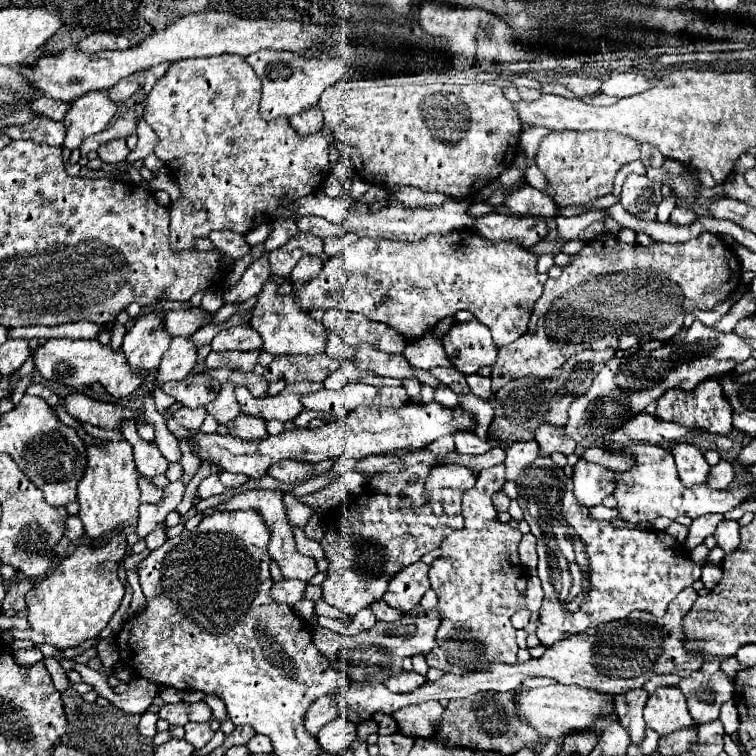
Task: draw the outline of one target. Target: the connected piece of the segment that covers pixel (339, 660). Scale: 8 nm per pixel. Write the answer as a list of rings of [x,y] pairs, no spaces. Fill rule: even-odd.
[[[418,603],[408,613],[404,613],[402,619],[394,623],[376,621],[370,629],[352,635],[352,639],[348,639],[350,635],[336,635],[324,627],[316,627],[312,631],[312,637],[314,645],[318,645],[318,649],[328,657],[334,669],[340,669],[344,673],[356,673],[358,667],[372,667],[372,679],[384,681],[388,675],[396,675],[402,671],[404,657],[428,655],[432,651],[440,621],[442,615],[438,613],[438,609],[426,609]]]

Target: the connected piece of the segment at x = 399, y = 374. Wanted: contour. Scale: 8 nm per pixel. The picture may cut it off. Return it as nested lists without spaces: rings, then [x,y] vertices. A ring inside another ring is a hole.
[[[360,345],[356,347],[354,353],[354,365],[358,369],[364,371],[372,371],[376,375],[384,375],[384,377],[394,377],[394,379],[402,379],[402,377],[414,377],[410,363],[406,361],[404,355],[390,355],[384,353],[372,345]]]

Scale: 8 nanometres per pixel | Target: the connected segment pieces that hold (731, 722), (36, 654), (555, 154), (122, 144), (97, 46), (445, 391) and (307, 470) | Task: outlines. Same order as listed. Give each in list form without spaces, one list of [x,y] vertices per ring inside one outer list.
[[[726,701],[720,709],[720,721],[724,723],[724,731],[728,735],[732,735],[736,729],[738,729],[738,711],[736,711],[736,705],[734,701]]]
[[[32,647],[32,649],[18,649],[18,651],[14,653],[14,659],[18,661],[18,665],[30,667],[30,665],[34,665],[34,663],[42,661],[42,659],[44,659],[44,655],[42,655],[42,651],[40,651],[40,649]]]
[[[554,131],[540,141],[536,165],[548,181],[546,195],[550,195],[558,207],[578,207],[612,193],[618,169],[638,157],[640,141],[616,131]]]
[[[112,139],[98,147],[98,157],[106,163],[120,163],[128,157],[130,149],[126,147],[126,139]]]
[[[98,31],[98,33],[92,33],[92,35],[86,35],[78,47],[82,51],[90,51],[90,53],[98,53],[102,49],[128,49],[130,47],[130,41],[122,35],[114,35],[114,33],[108,33],[108,31]]]
[[[440,383],[440,385],[434,389],[434,399],[436,399],[440,405],[448,405],[448,407],[458,405],[458,395],[452,393],[452,391],[448,389],[448,385],[444,385],[444,383]]]
[[[284,459],[274,463],[268,469],[268,475],[282,483],[302,483],[314,477],[314,463],[308,461],[294,461],[294,459]]]

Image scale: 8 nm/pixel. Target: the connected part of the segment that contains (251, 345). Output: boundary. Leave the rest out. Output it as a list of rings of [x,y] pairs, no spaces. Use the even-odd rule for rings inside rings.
[[[250,325],[220,331],[212,339],[212,351],[256,351],[262,349],[262,337]]]

